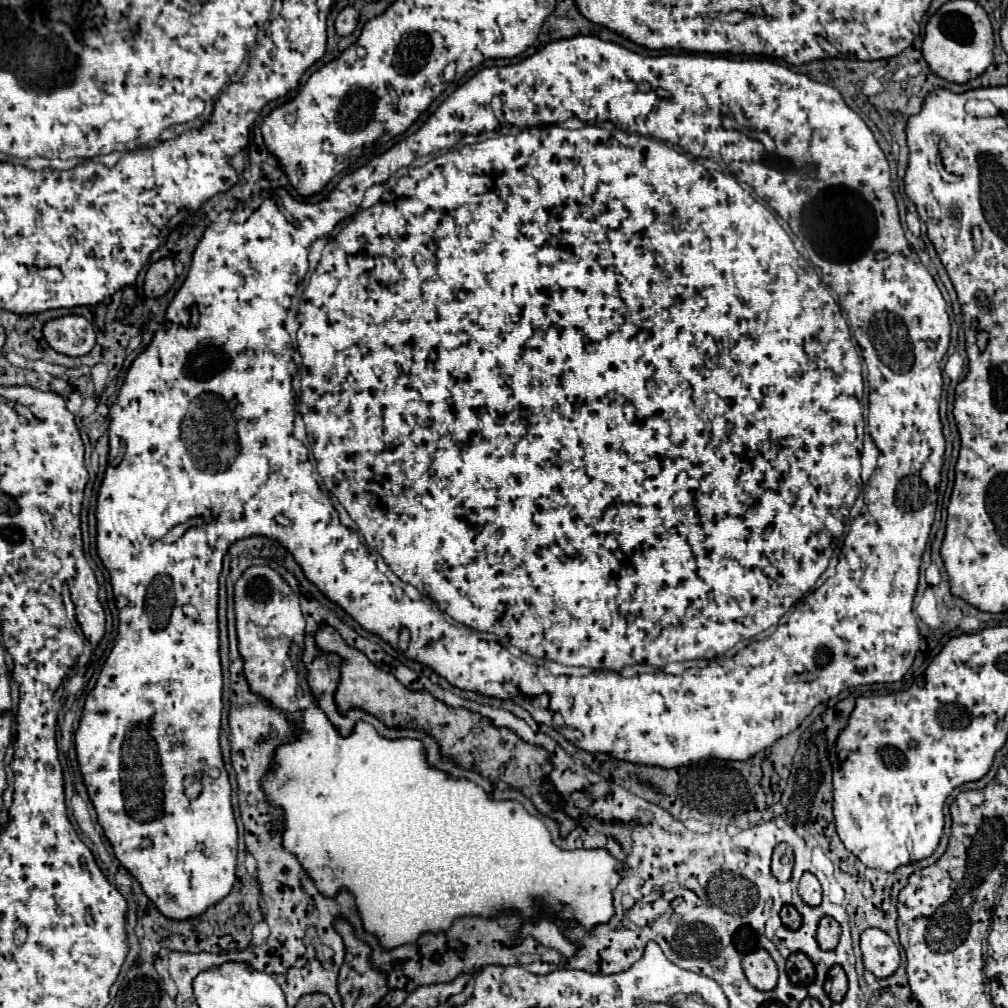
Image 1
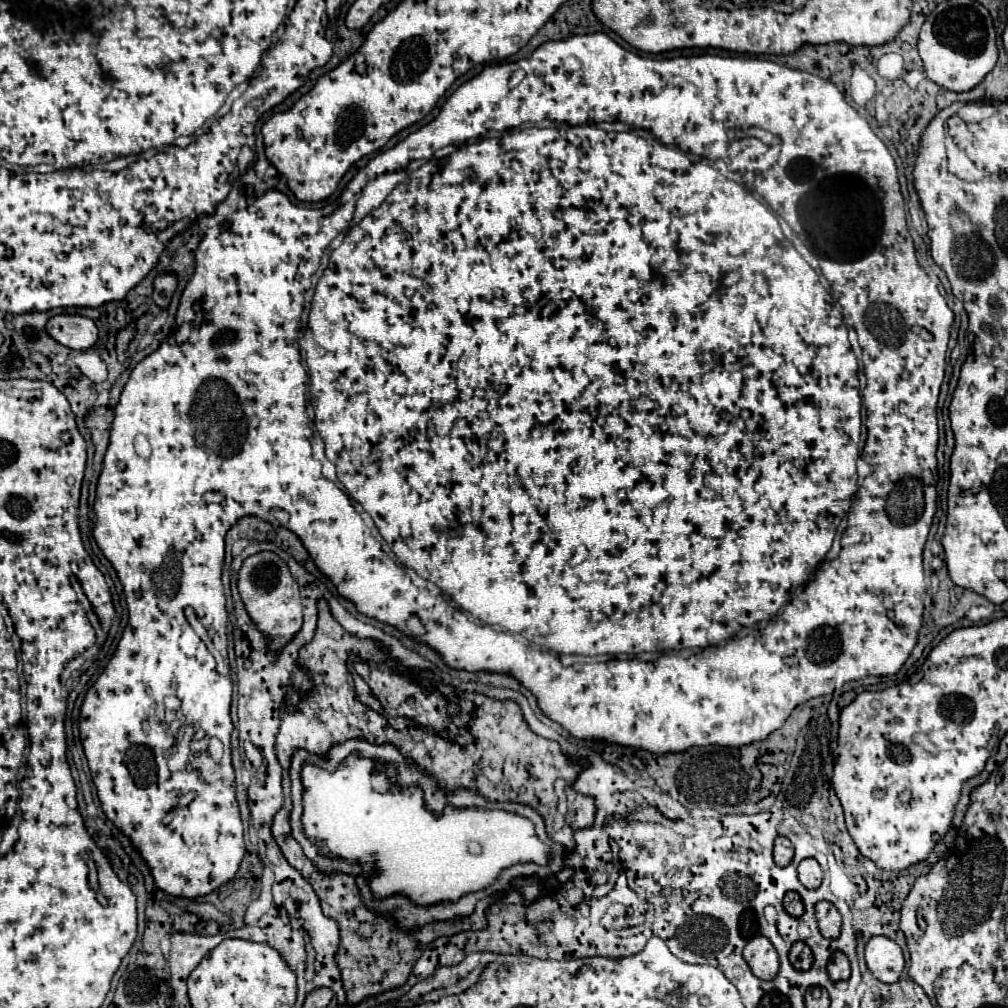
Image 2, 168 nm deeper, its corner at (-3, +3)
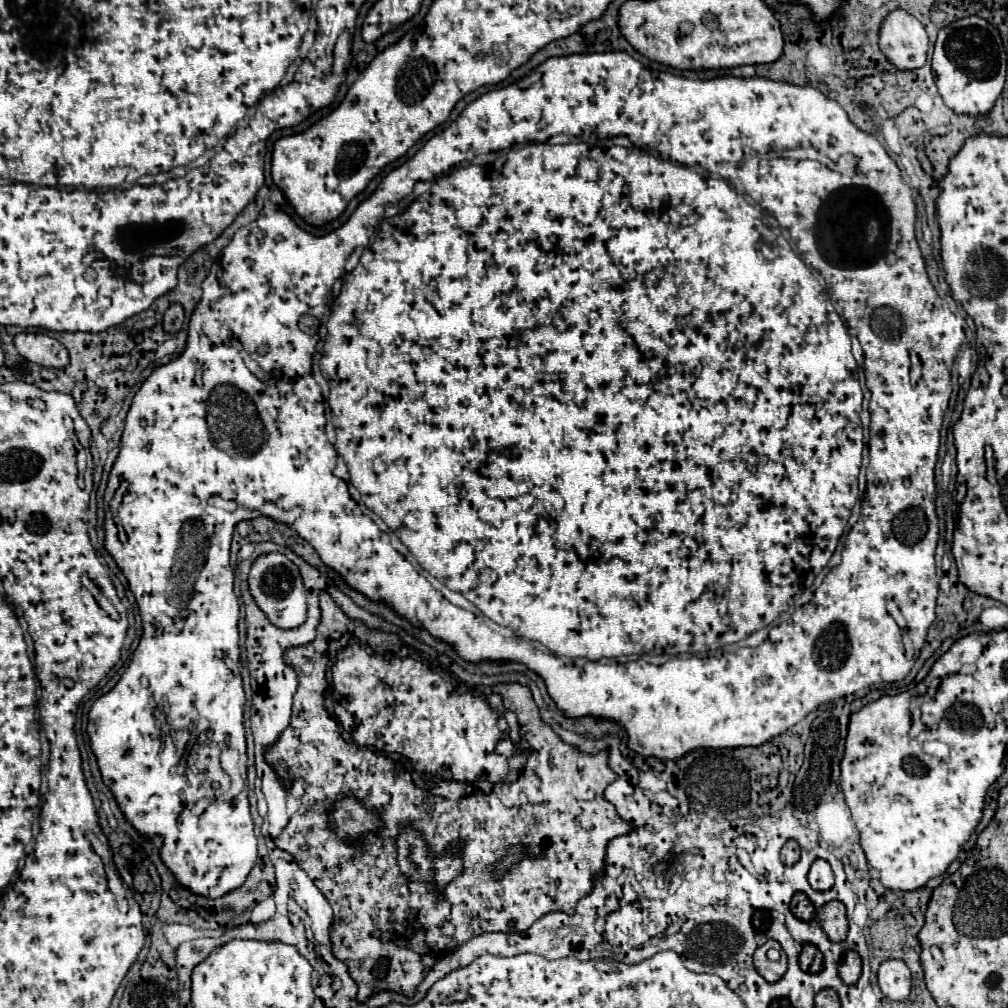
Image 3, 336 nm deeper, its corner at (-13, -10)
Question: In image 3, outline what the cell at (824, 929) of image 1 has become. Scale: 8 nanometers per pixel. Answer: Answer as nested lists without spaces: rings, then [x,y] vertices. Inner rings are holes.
[[[829,902],[817,910],[817,920],[831,942],[843,942],[849,932],[845,906],[841,902]]]

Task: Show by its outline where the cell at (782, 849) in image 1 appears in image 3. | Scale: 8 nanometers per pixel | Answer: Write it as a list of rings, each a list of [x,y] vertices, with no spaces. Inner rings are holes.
[[[789,840],[789,842],[781,848],[781,862],[783,862],[785,866],[793,866],[797,860],[799,860],[799,844],[793,842],[793,840]]]

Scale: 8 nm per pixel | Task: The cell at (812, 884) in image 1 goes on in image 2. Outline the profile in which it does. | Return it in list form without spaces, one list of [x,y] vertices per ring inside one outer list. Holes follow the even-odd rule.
[[[809,857],[809,859],[803,859],[799,863],[799,881],[807,889],[817,889],[821,885],[821,879],[823,879],[823,871],[821,871],[817,859]]]

